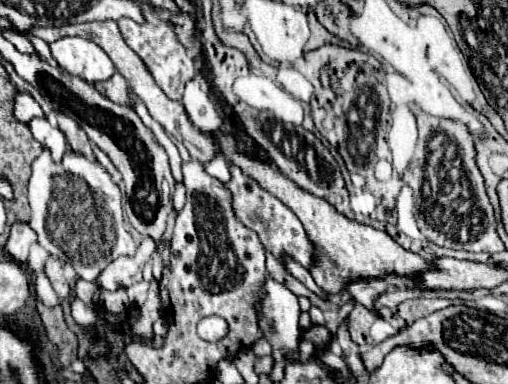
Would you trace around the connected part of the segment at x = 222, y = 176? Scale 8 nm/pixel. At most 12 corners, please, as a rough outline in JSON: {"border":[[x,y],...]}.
{"border":[[223,153],[205,163],[205,173],[227,183],[229,167]]}

